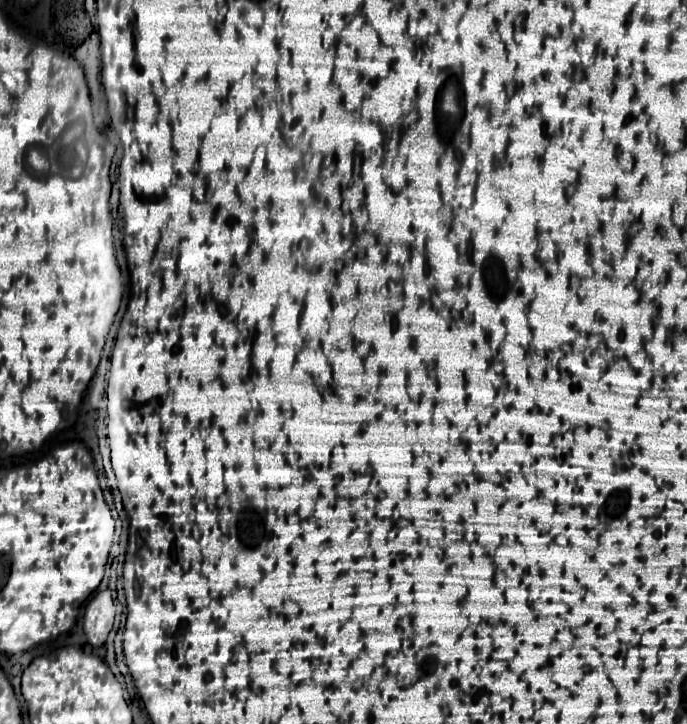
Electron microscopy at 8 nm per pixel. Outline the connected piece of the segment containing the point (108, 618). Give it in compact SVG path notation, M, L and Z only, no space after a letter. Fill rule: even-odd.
M101 590L93 600L85 606L83 614L83 630L87 634L89 644L101 646L105 644L115 620L115 604L109 590Z

